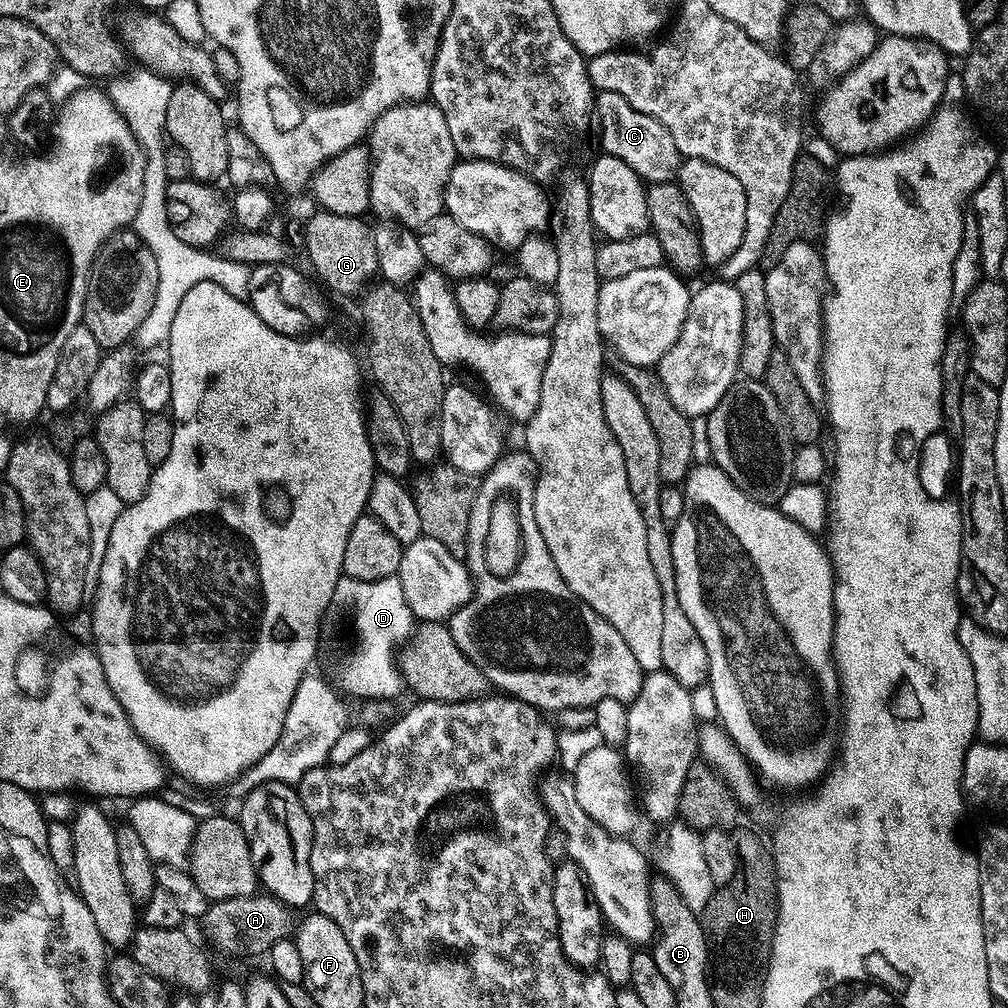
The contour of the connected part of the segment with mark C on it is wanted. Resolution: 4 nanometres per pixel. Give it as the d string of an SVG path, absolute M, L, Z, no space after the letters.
M600 92L598 96L598 128L603 151L614 158L622 158L630 170L638 173L641 180L652 184L666 184L677 179L682 157L670 130L658 126L650 114L642 114L622 98L622 94Z

